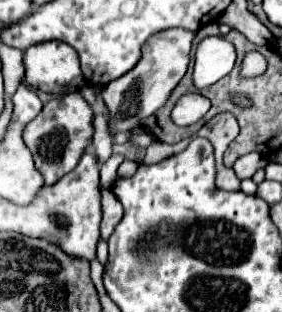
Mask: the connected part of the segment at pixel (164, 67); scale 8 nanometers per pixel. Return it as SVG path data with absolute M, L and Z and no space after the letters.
M171 28L171 30L159 32L157 36L151 36L145 42L139 64L125 76L121 76L121 80L113 80L113 84L103 86L101 98L109 110L107 124L111 134L139 128L143 118L149 118L167 102L173 88L187 72L193 38L195 38L195 32L185 32L183 28Z

